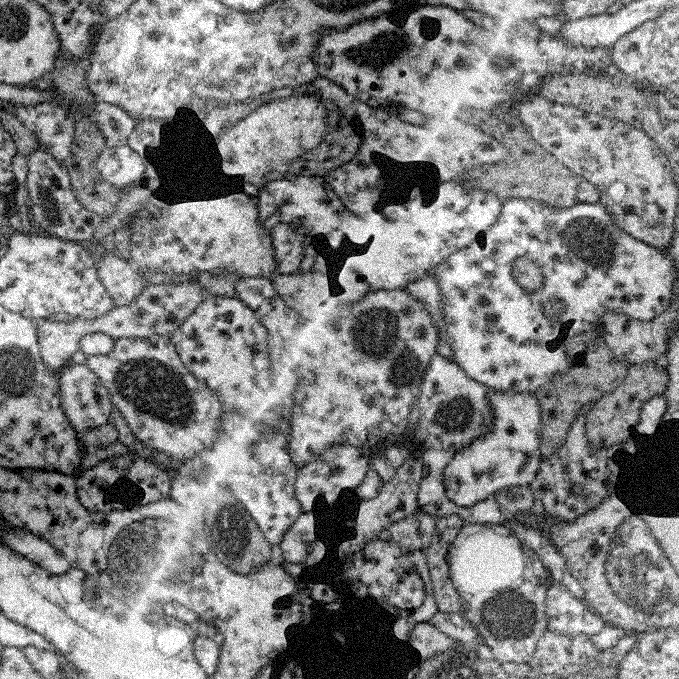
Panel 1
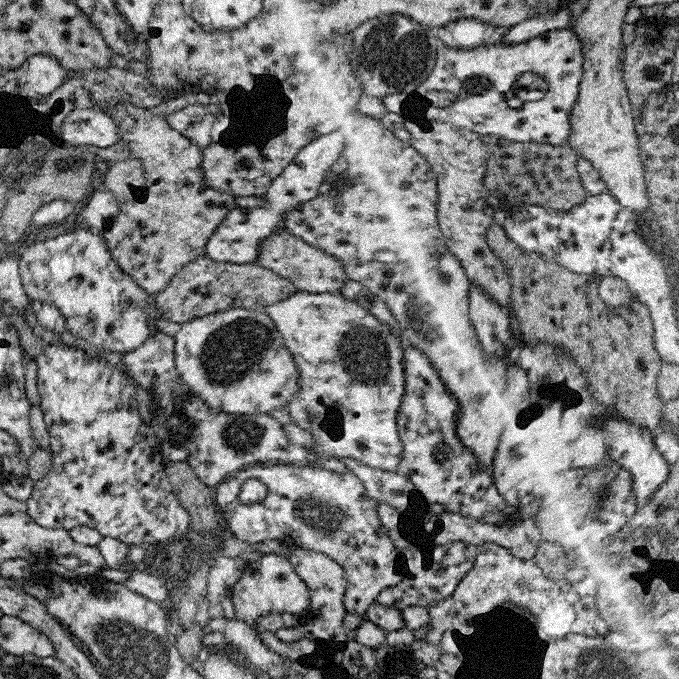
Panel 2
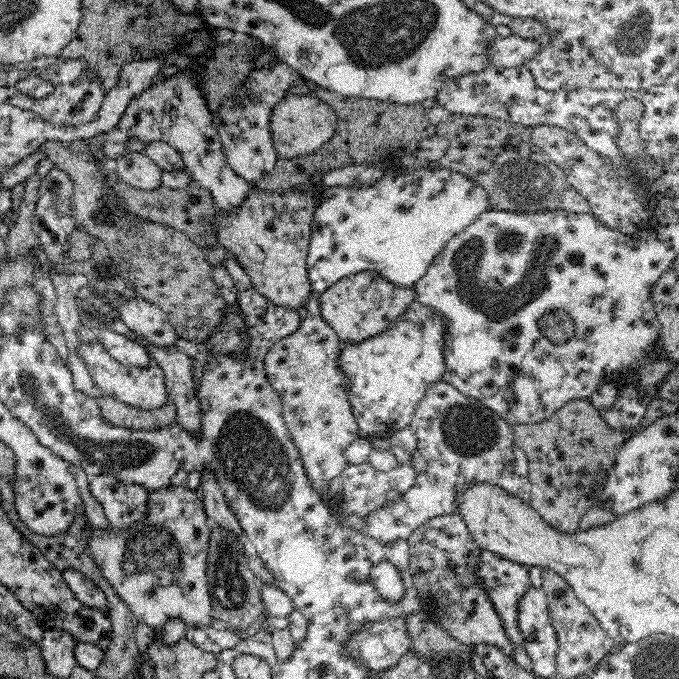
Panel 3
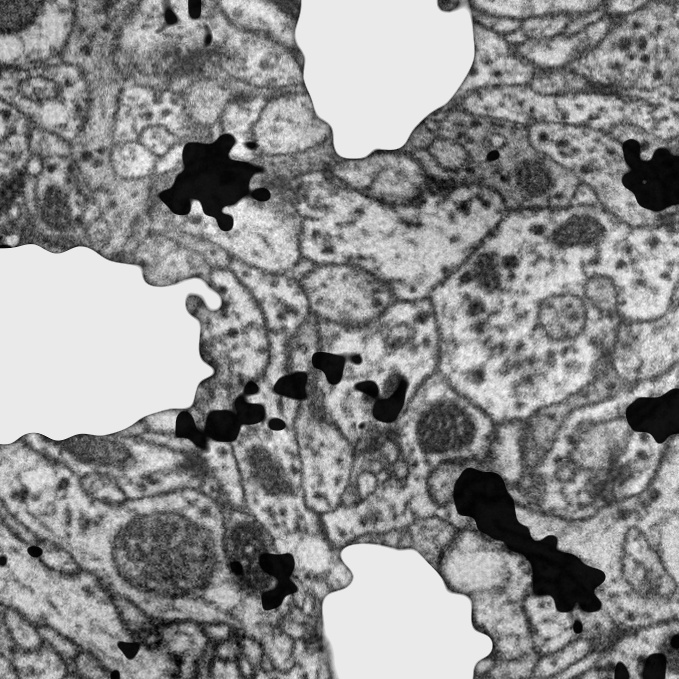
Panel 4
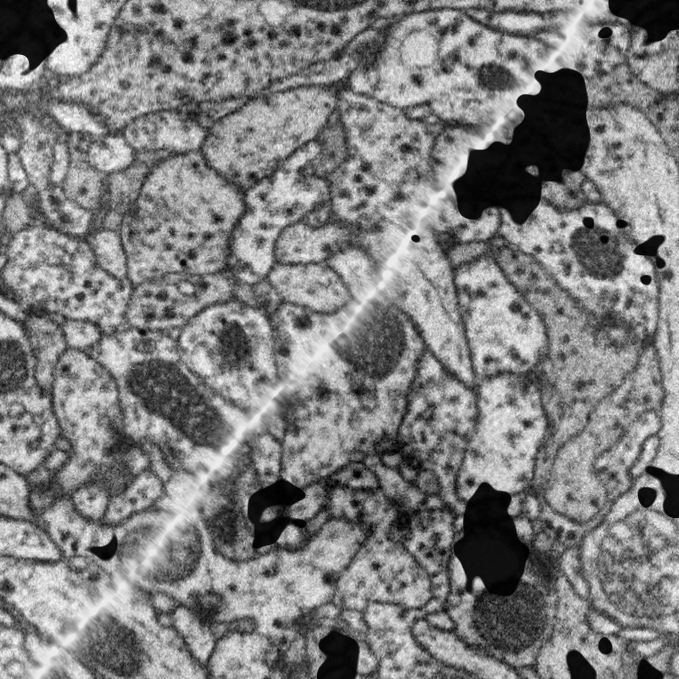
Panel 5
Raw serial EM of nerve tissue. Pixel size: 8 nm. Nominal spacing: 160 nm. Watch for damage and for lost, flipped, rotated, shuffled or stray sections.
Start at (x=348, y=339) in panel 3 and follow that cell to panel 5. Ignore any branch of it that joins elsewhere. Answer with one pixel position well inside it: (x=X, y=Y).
(x=317, y=286)

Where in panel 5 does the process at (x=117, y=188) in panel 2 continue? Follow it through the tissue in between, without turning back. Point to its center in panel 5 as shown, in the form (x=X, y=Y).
(x=124, y=186)

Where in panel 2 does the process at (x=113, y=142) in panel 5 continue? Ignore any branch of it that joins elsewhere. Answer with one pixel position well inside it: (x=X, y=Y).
(x=92, y=128)

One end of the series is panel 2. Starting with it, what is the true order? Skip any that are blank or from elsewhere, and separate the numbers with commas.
2, 5, 1, 4, 3

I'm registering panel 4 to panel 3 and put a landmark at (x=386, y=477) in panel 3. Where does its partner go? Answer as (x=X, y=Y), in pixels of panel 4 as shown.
(x=371, y=482)

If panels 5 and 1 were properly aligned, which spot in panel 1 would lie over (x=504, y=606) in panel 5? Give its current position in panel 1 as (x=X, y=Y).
(x=505, y=603)

